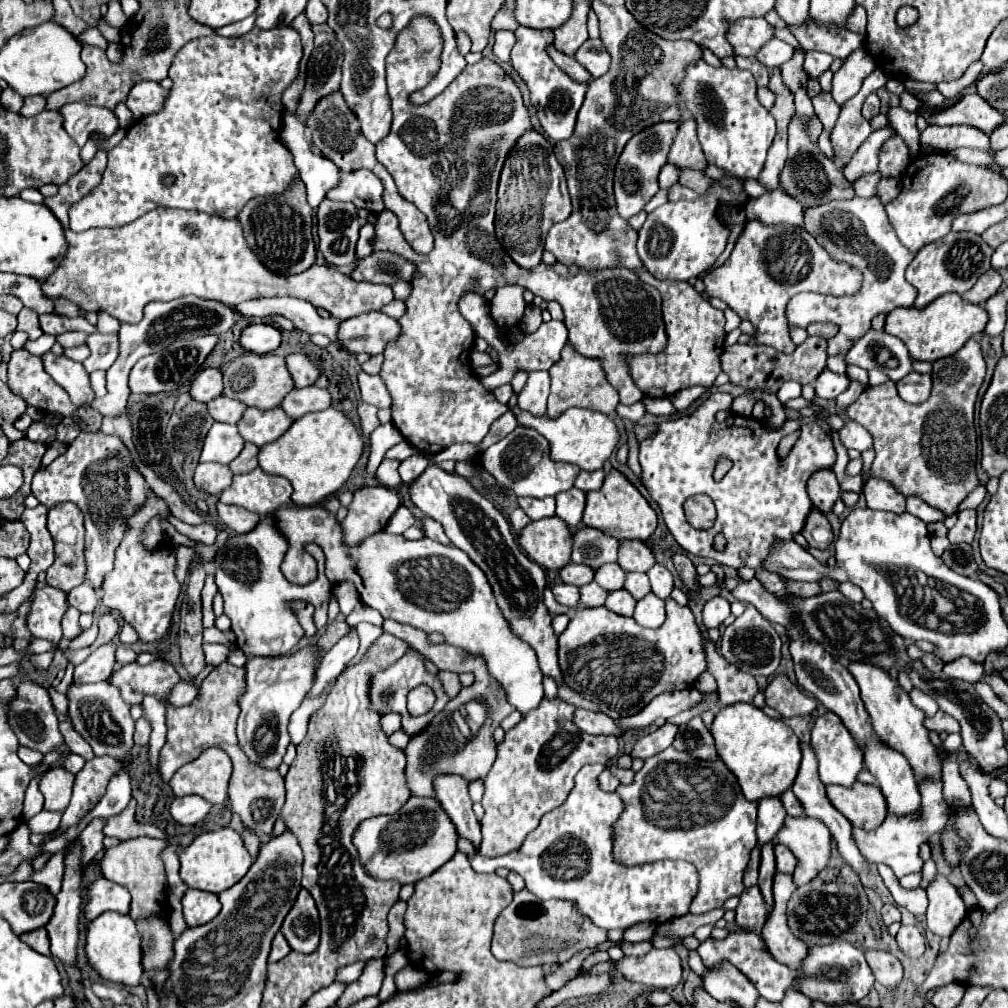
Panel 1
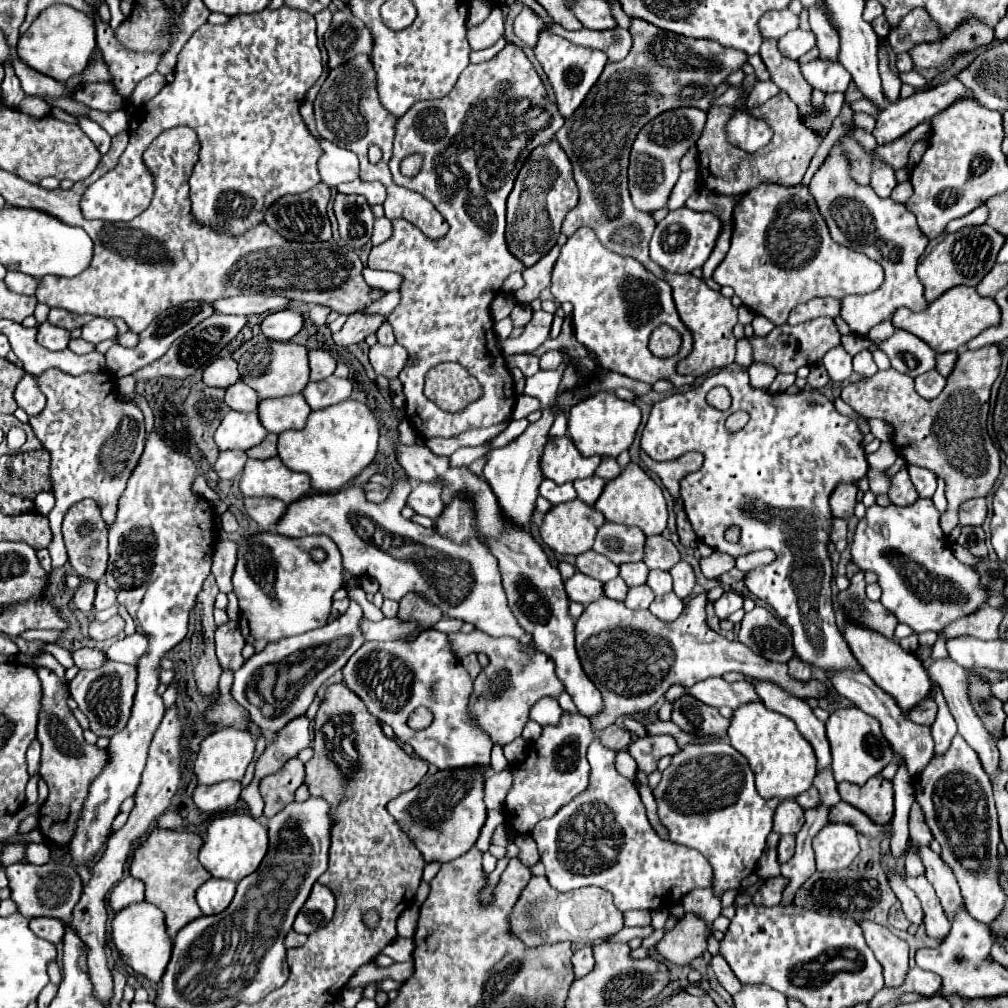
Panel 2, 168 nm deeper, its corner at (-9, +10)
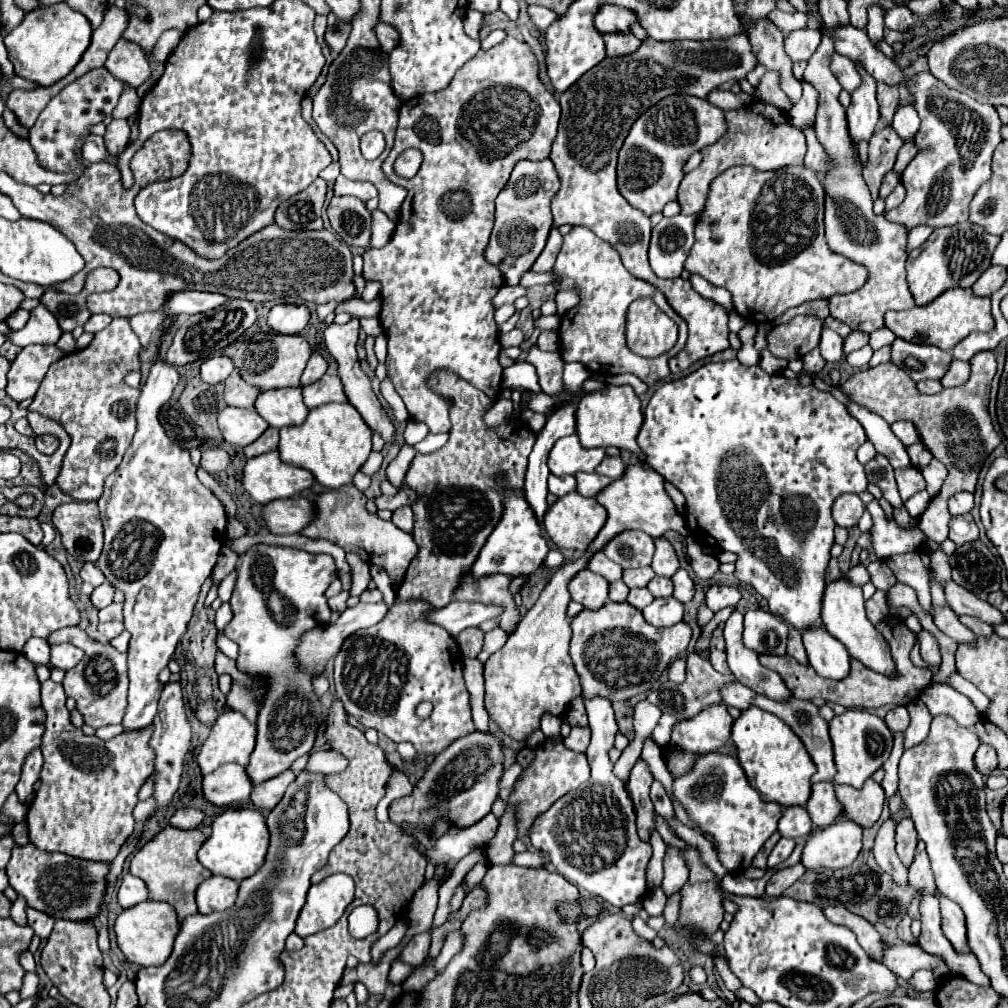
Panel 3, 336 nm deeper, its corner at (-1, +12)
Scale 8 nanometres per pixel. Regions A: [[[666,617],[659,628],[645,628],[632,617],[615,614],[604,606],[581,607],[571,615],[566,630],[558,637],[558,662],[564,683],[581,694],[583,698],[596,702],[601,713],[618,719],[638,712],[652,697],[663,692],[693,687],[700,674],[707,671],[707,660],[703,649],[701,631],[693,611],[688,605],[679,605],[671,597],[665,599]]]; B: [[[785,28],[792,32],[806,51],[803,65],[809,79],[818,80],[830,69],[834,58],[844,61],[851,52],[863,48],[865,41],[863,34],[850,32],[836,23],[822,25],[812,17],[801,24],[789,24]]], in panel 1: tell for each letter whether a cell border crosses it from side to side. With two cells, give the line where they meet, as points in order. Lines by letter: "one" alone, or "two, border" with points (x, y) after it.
A: one
B: two, border (806, 51), (808, 49), (819, 49), (827, 51), (834, 57)

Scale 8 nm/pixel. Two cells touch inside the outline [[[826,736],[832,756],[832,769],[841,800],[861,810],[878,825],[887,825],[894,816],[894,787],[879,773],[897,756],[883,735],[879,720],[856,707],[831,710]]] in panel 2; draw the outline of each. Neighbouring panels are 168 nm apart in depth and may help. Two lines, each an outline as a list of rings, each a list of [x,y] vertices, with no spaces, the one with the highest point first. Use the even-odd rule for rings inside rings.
[[[842,707],[831,710],[826,722],[826,736],[832,756],[832,769],[835,781],[862,786],[872,776],[893,762],[897,756],[883,735],[879,720],[856,707]]]
[[[872,776],[865,784],[858,786],[847,782],[840,782],[837,785],[841,800],[848,802],[851,806],[861,810],[863,814],[869,816],[872,822],[878,825],[887,825],[894,816],[894,787],[890,780],[883,776]]]

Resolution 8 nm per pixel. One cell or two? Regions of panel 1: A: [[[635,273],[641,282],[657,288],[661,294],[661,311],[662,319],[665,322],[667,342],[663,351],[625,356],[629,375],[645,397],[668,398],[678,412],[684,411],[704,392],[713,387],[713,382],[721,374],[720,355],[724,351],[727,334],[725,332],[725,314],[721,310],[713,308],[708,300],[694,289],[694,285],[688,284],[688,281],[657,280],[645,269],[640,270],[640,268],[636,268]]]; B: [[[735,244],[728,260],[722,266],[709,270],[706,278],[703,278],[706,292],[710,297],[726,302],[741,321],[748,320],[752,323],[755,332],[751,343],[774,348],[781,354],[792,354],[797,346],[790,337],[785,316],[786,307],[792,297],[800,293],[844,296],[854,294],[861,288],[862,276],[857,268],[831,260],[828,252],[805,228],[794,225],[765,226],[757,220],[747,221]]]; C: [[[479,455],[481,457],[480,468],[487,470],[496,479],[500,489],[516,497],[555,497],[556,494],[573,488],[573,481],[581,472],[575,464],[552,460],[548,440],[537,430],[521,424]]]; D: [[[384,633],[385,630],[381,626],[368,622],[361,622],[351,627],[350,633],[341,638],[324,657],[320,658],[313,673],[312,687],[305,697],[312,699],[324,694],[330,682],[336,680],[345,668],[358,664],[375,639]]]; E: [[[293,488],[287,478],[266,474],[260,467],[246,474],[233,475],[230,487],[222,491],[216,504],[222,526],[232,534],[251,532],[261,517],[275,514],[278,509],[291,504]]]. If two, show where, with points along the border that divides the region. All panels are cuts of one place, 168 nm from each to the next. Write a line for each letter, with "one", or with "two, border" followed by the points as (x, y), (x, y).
A: two, border (707, 389), (700, 385), (692, 385), (674, 393), (669, 399)
B: one
C: one
D: two, border (355, 627), (354, 630), (358, 636), (358, 649), (356, 654), (345, 665), (346, 667)
E: two, border (218, 501), (240, 505), (261, 516)

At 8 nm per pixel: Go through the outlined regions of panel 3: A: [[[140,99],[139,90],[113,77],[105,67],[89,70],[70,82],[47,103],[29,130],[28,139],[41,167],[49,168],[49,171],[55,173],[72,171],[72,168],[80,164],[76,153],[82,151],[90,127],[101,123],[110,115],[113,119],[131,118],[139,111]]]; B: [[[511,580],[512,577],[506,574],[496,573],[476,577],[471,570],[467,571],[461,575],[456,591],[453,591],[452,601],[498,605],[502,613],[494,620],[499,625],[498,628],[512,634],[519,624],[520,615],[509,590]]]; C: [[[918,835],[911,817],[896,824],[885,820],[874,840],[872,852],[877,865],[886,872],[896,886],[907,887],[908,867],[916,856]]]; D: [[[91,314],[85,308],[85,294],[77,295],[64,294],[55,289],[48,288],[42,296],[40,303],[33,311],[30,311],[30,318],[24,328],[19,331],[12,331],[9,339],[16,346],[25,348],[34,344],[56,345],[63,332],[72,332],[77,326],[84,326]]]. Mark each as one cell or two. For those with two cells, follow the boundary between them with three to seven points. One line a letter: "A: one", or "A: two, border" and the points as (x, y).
A: two, border (123, 82), (119, 99), (111, 110), (111, 114)
B: one
C: two, border (897, 824), (893, 837), (895, 850), (900, 861), (907, 867)
D: two, border (39, 303), (42, 303), (54, 317), (62, 332)

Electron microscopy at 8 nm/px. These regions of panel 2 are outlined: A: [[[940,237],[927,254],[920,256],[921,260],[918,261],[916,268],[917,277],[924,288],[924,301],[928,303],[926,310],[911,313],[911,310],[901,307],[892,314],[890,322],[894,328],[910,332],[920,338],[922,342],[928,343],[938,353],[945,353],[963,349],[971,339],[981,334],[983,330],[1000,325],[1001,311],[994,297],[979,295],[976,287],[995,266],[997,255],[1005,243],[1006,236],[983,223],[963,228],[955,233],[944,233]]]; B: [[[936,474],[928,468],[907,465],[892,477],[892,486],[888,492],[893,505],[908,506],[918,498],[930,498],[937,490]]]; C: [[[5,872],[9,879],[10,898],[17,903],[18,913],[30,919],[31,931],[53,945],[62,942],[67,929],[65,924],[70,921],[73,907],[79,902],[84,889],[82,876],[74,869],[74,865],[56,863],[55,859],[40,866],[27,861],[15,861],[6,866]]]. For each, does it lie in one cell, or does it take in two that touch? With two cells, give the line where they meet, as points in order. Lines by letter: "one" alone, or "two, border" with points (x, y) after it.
A: two, border (975, 287), (963, 284), (953, 286), (928, 303)
B: two, border (906, 468), (910, 481), (914, 485), (919, 497)
C: two, border (29, 918), (50, 916), (57, 917), (65, 923)

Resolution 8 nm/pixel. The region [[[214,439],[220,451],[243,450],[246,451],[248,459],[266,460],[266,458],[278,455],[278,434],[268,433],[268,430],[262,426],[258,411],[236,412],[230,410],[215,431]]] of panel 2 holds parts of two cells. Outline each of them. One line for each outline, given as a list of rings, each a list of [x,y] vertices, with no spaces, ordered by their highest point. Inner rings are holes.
[[[230,410],[215,431],[214,439],[220,451],[253,449],[264,441],[268,430],[262,426],[258,411],[236,412]]]
[[[268,433],[264,441],[253,446],[253,449],[247,450],[248,459],[266,460],[266,458],[273,458],[278,455],[278,434]]]

